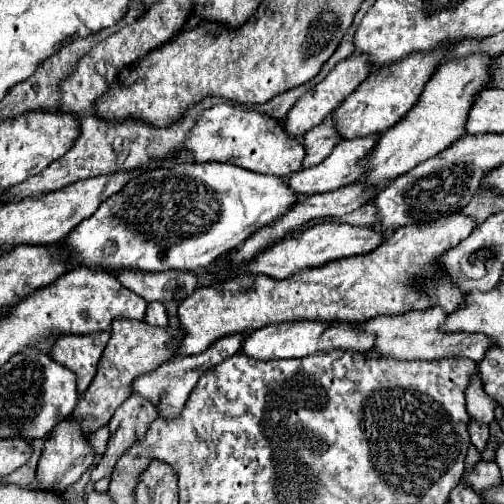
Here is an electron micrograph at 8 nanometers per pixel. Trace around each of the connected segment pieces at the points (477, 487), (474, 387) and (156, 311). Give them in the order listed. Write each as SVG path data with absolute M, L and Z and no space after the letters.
M478 461L472 471L464 469L464 475L462 475L462 477L464 477L464 481L466 481L476 493L482 493L482 491L490 489L492 485L502 483L498 465L496 465L496 463L488 463L488 461Z
M476 373L466 389L466 409L470 417L478 419L480 423L490 423L494 419L494 407L494 399L482 389L482 379Z
M148 303L144 319L146 319L146 323L156 325L156 327L166 327L168 325L168 315L166 315L166 309L164 309L162 303Z

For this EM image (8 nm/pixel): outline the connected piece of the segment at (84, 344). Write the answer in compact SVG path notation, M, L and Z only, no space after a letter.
M98 331L90 335L60 335L52 347L52 359L72 369L78 377L78 393L84 389L96 375L98 359L110 339L110 331Z

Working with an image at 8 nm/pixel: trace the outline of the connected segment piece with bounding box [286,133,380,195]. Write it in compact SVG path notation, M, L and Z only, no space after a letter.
M374 133L374 137L356 137L356 139L342 139L336 149L318 165L314 167L306 167L300 169L298 173L290 175L286 181L288 185L300 193L300 195L314 195L314 193L326 193L326 191L334 191L340 189L344 185L350 185L354 181L358 181L358 177L362 177L362 169L358 169L358 161L362 161L362 157L366 157L366 153L370 153L370 149L374 147L374 141L378 141L380 133Z

